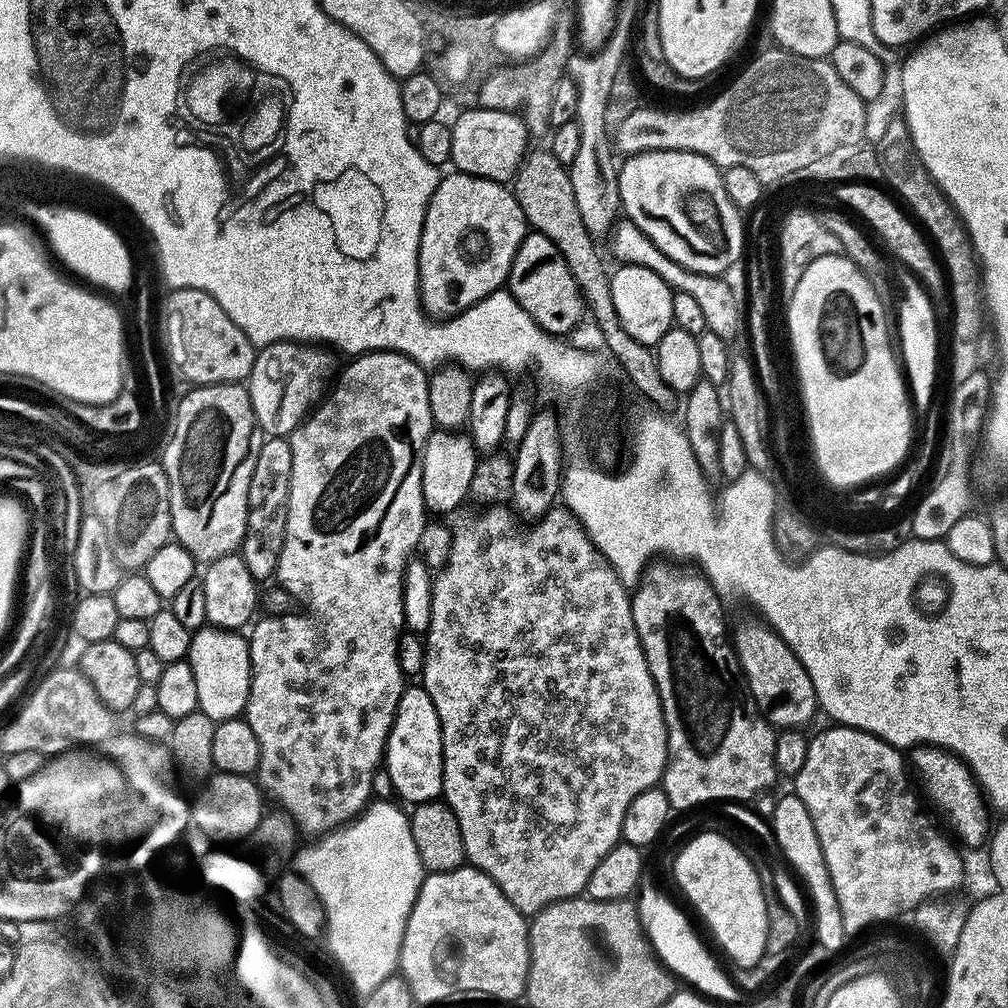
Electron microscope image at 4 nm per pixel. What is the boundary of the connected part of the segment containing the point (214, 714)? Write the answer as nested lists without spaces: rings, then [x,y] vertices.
[[[205,626],[193,633],[187,661],[194,671],[197,683],[198,710],[215,723],[237,719],[248,707],[252,663],[248,653],[249,641],[240,637],[239,631]]]

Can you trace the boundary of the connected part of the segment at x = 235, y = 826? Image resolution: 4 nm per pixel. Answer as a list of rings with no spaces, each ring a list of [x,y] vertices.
[[[216,772],[208,776],[204,789],[193,799],[190,804],[190,820],[197,824],[208,836],[222,842],[240,842],[248,837],[258,826],[266,813],[265,797],[262,789],[252,776],[239,776]]]

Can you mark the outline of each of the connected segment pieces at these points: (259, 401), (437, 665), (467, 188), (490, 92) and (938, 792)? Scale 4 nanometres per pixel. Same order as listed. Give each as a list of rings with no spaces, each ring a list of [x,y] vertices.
[[[291,342],[266,344],[257,351],[256,361],[252,367],[252,373],[248,375],[246,387],[250,394],[250,402],[254,406],[256,423],[261,433],[268,436],[287,437],[304,423],[314,405],[325,395],[326,389],[333,379],[334,368],[332,372],[331,355],[333,356],[333,353],[324,346],[293,344]]]
[[[504,506],[489,507],[484,510],[488,512],[482,513],[481,516],[464,516],[452,528],[452,545],[448,548],[448,561],[445,562],[444,569],[441,572],[437,571],[435,573],[432,583],[432,609],[430,610],[430,626],[424,640],[422,686],[426,690],[426,694],[430,694],[430,702],[434,702],[434,710],[438,710],[438,722],[440,723],[440,729],[444,732],[442,734],[442,750],[444,751],[442,799],[445,804],[450,806],[450,810],[454,810],[454,814],[458,818],[458,826],[462,826],[462,842],[464,843],[464,855],[467,863],[471,867],[477,868],[479,872],[484,872],[489,876],[498,886],[498,890],[502,890],[502,894],[506,894],[506,898],[511,904],[518,911],[523,912],[525,917],[531,918],[554,902],[569,900],[572,896],[581,895],[588,887],[590,874],[594,870],[594,866],[598,866],[598,862],[602,862],[602,858],[606,858],[606,854],[610,854],[614,845],[621,843],[624,834],[622,822],[626,818],[626,810],[630,810],[630,802],[634,802],[634,798],[638,798],[638,794],[657,787],[661,783],[664,768],[668,764],[668,731],[664,725],[664,711],[660,705],[660,695],[656,689],[654,678],[650,674],[650,666],[644,657],[642,642],[638,638],[638,630],[634,626],[632,596],[629,589],[628,592],[624,589],[625,581],[622,577],[608,563],[607,558],[597,550],[594,542],[586,534],[586,530],[568,508],[563,506],[551,507],[544,516],[529,527],[532,528],[529,532],[520,533],[516,529],[518,520],[513,509],[508,506],[506,508],[500,507]]]
[[[455,170],[441,175],[420,231],[420,303],[433,318],[451,318],[507,285],[510,266],[530,229],[511,187]]]
[[[551,35],[542,51],[517,64],[504,64],[493,70],[479,86],[476,98],[479,107],[503,112],[515,112],[522,116],[531,139],[540,140],[551,131],[550,106],[558,81],[565,75],[568,60],[573,55],[573,36]]]
[[[920,745],[919,748],[913,749],[910,762],[915,773],[917,770],[922,778],[931,800],[950,816],[950,822],[958,832],[959,838],[968,846],[981,847],[990,832],[989,809],[968,765],[959,757],[941,748],[933,748],[932,745]]]

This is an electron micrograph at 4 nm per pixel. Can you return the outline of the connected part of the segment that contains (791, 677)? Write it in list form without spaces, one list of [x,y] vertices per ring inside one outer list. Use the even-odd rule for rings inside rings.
[[[759,619],[748,620],[736,628],[734,647],[740,660],[740,670],[748,682],[748,692],[766,717],[777,730],[800,730],[818,716],[814,682],[802,662],[790,650],[784,639]]]

